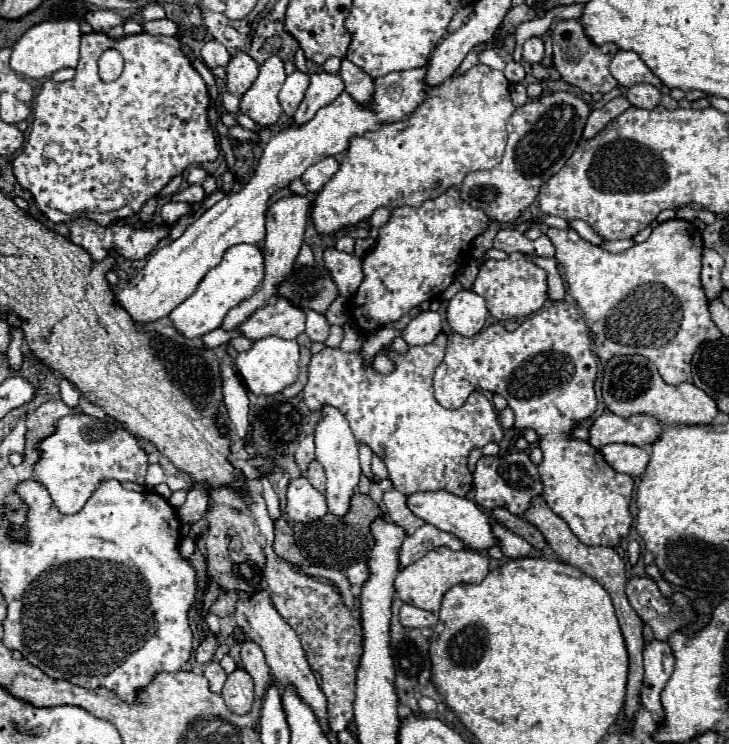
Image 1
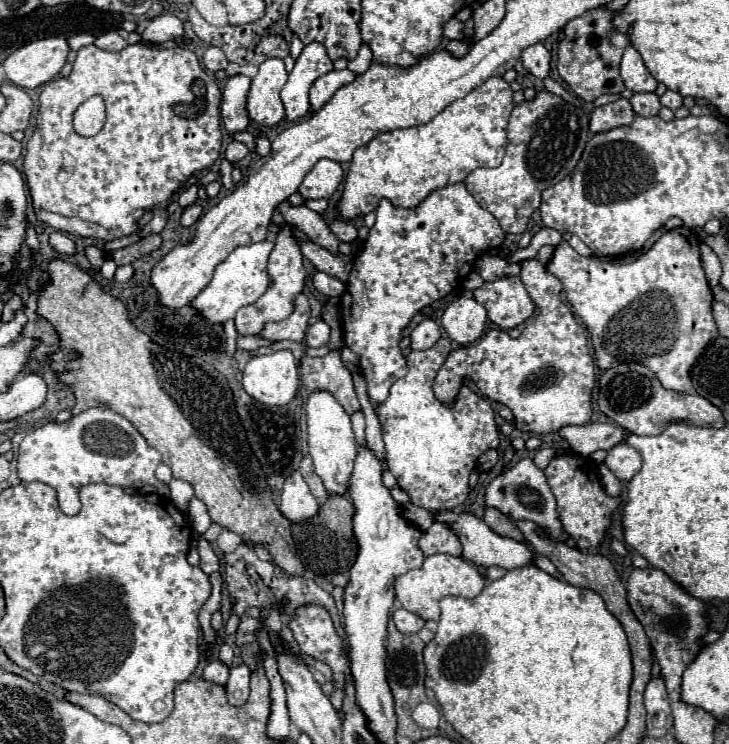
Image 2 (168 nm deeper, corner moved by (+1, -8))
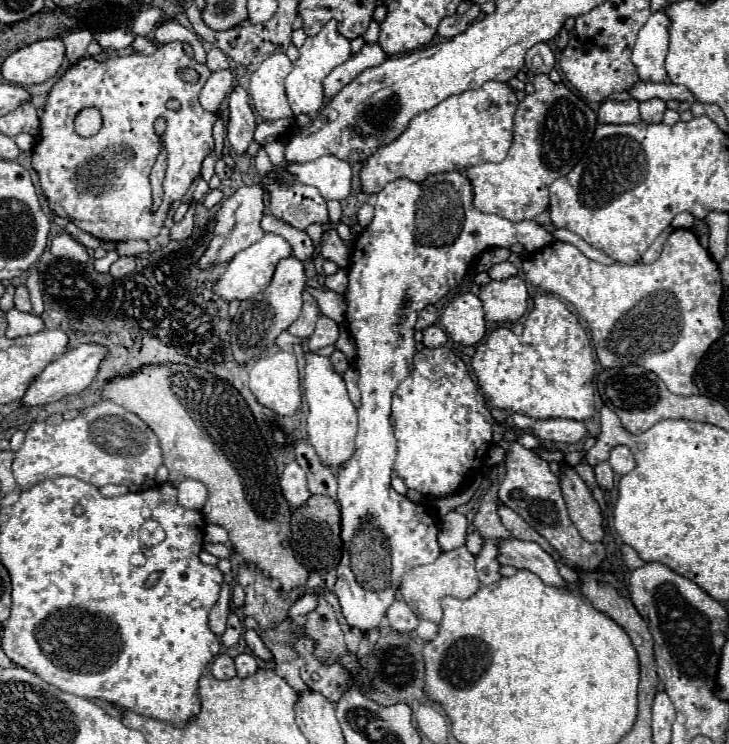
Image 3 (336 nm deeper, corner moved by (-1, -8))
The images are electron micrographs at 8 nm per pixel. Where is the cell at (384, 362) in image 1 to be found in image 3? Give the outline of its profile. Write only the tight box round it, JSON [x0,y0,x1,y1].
[333,172,553,632]

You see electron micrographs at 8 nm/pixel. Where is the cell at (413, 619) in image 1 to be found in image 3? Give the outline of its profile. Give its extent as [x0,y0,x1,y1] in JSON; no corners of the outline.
[387,600,419,632]

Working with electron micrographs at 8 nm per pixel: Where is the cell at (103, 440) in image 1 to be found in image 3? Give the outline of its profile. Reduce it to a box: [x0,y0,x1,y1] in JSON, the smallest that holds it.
[13,399,161,490]

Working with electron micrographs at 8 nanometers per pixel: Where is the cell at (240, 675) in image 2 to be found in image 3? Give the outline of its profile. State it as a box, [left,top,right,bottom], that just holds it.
[235,654,257,678]

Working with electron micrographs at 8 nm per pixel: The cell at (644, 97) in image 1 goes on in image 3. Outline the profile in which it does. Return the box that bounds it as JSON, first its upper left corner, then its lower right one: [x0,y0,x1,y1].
[641,98,665,122]

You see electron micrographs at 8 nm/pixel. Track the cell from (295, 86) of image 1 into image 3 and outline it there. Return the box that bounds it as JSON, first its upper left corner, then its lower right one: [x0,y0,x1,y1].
[285,20,351,116]

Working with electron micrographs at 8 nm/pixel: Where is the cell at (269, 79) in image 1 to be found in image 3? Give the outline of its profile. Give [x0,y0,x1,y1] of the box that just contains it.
[249,54,293,120]

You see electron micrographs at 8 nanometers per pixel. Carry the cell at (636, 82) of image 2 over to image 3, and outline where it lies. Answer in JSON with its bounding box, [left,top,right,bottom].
[631,10,669,82]

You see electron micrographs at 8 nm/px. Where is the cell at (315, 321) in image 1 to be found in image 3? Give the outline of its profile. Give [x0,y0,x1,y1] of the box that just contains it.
[309,316,339,350]

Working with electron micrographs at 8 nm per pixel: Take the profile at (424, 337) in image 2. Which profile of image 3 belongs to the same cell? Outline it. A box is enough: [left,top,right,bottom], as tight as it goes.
[423,324,447,348]

